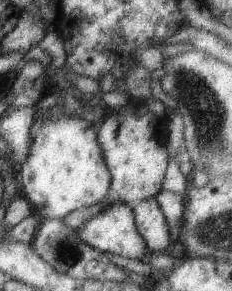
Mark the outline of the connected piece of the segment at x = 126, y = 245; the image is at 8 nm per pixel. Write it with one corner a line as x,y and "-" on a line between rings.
123,201
109,204
107,210
103,210
97,216
84,222
79,228
75,229
75,232
83,242
109,256
116,254
116,256
131,258
131,260
141,260
149,252
145,240
137,232
132,205

